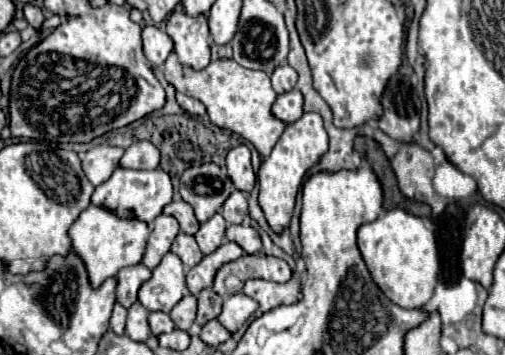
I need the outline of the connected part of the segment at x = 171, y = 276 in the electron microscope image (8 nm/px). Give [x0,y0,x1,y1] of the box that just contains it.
[139,252,185,312]

